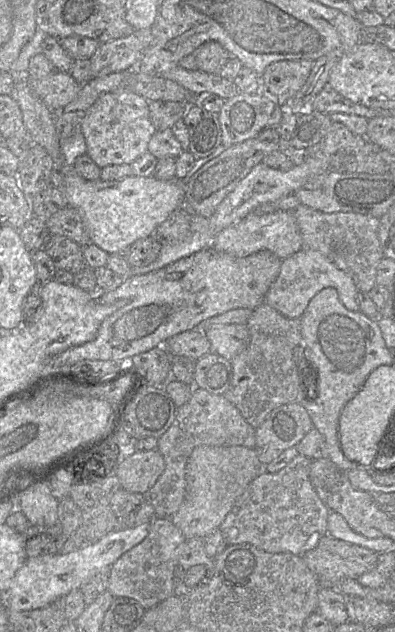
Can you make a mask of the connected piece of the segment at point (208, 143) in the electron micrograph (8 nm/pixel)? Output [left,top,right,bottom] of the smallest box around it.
[183,103,222,159]

